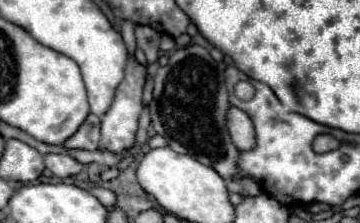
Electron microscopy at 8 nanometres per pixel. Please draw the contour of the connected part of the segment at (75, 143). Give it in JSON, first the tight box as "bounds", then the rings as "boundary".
{"bounds":[64,114,100,150],"boundary":[[[88,114],[84,124],[78,128],[74,136],[70,136],[64,146],[66,148],[84,148],[84,150],[98,150],[100,142],[100,120],[94,114]]]}

